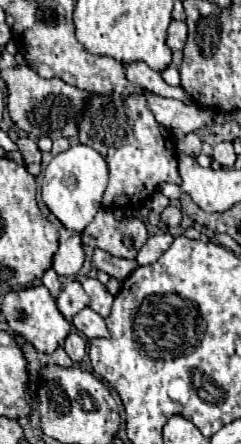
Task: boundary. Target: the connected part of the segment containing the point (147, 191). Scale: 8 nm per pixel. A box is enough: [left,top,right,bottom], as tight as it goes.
[78,94,178,208]

